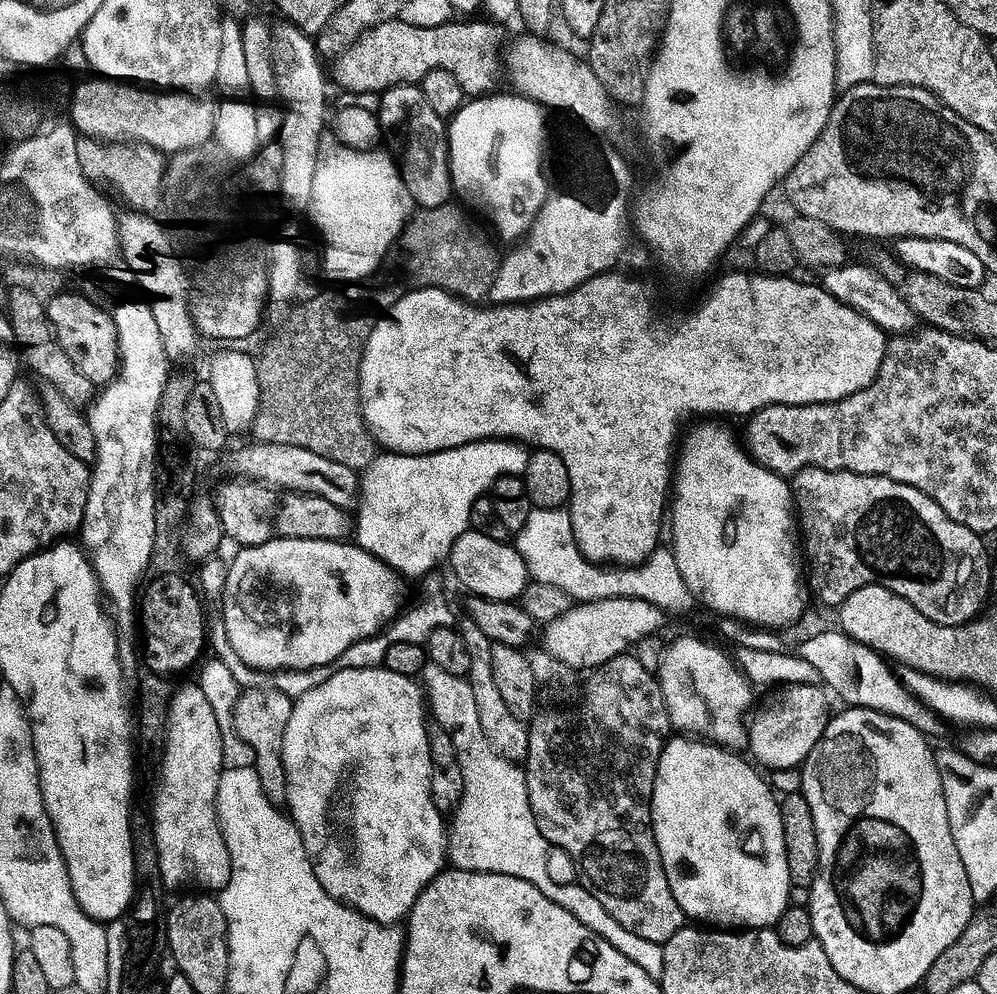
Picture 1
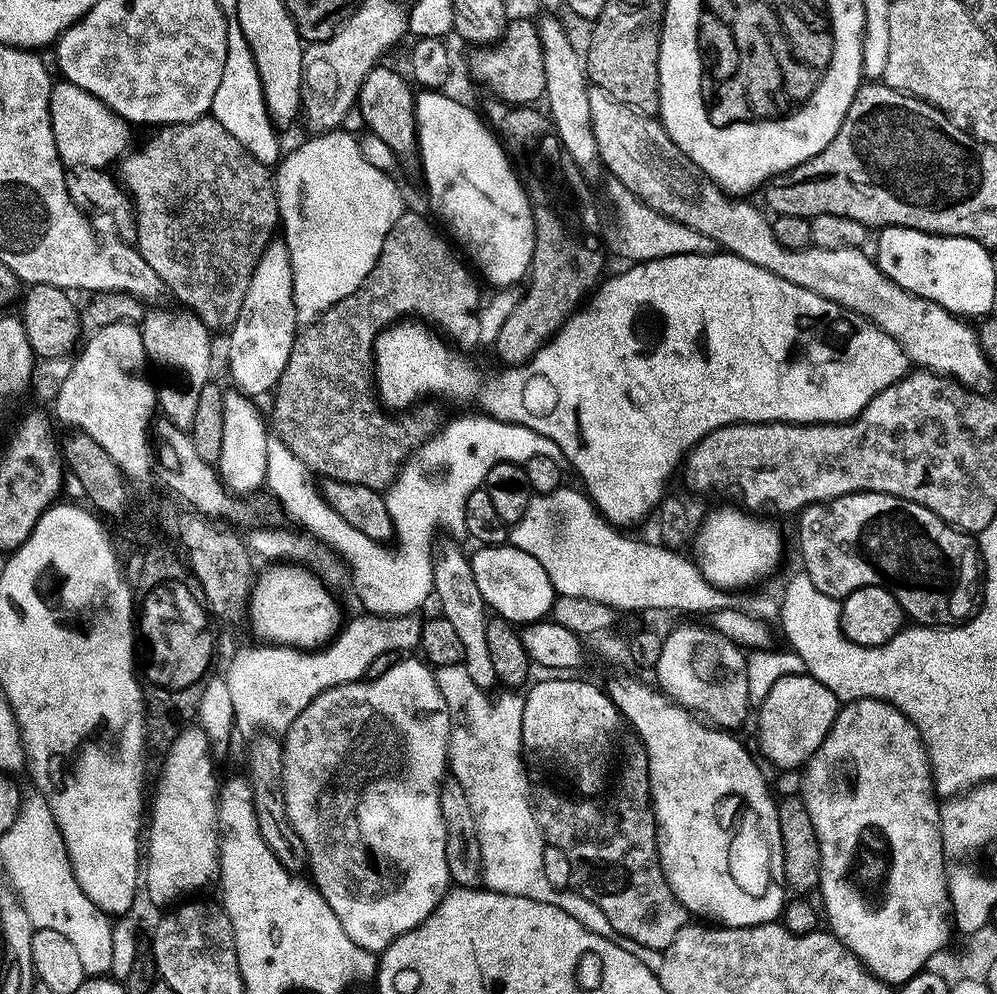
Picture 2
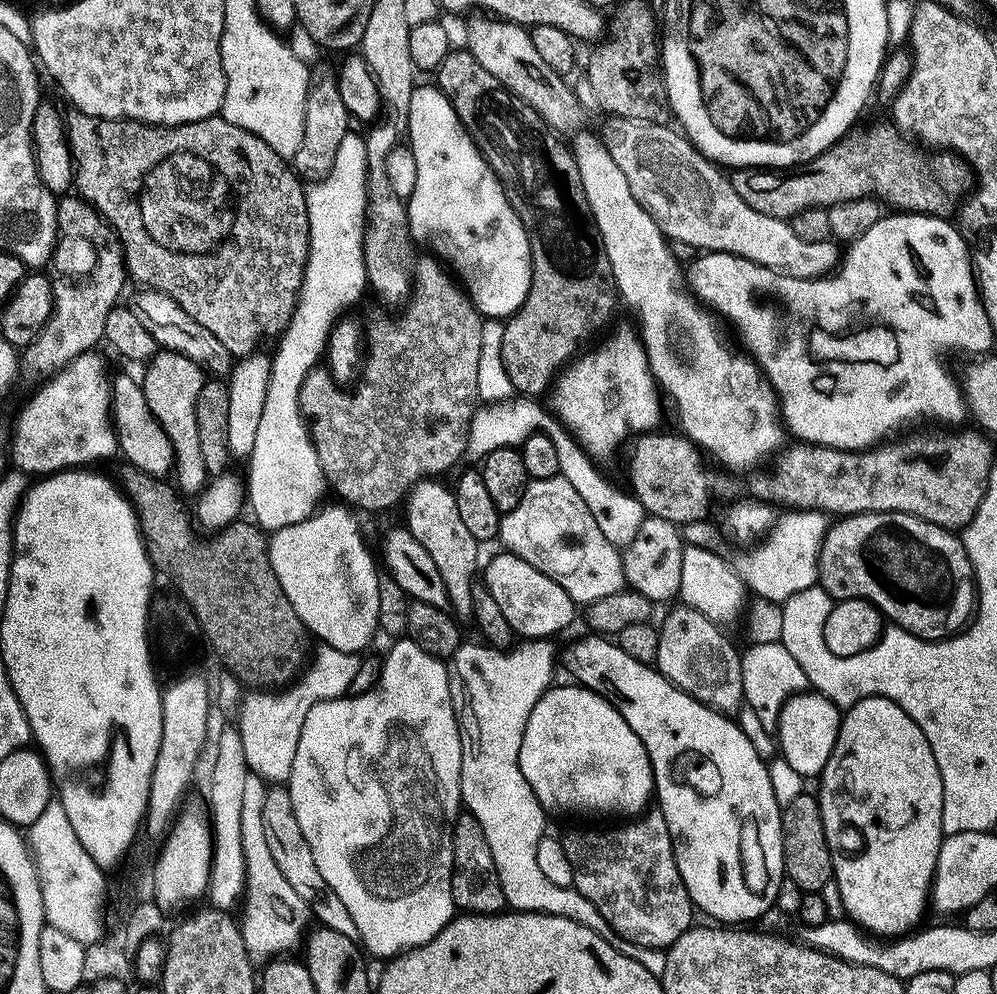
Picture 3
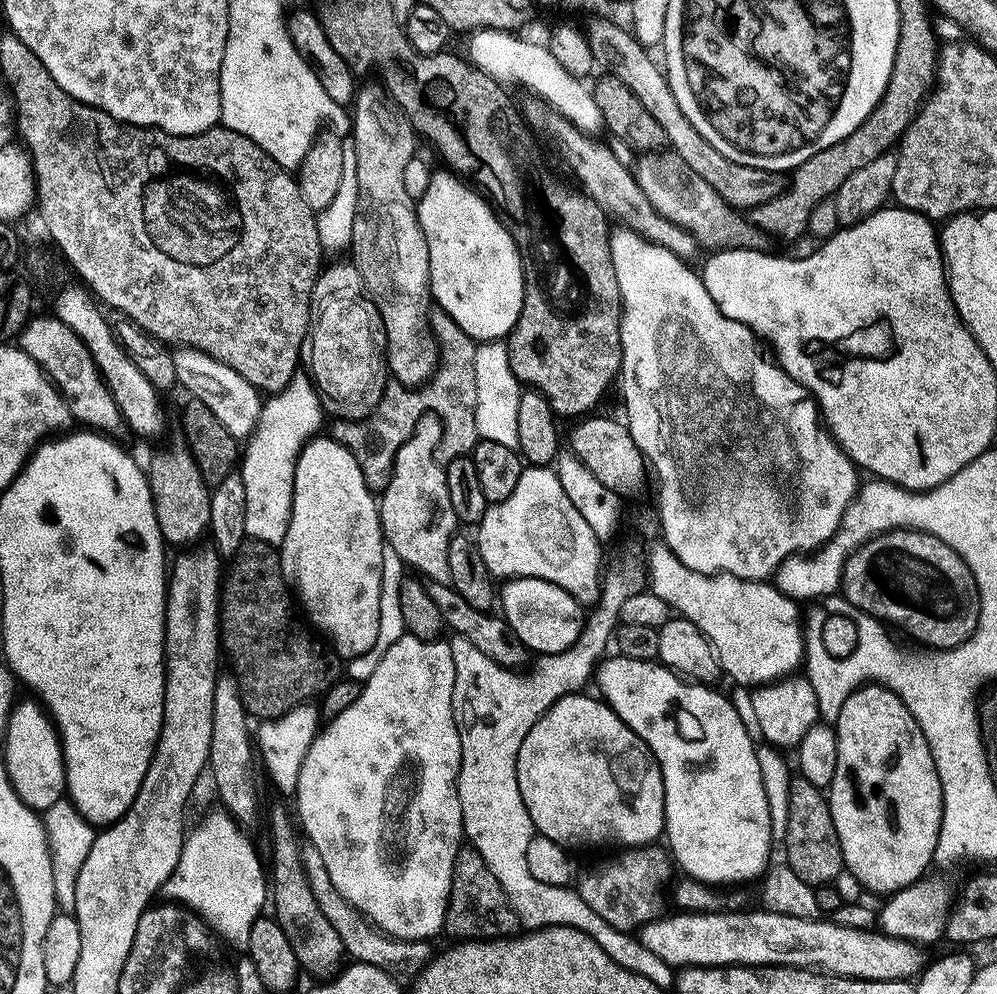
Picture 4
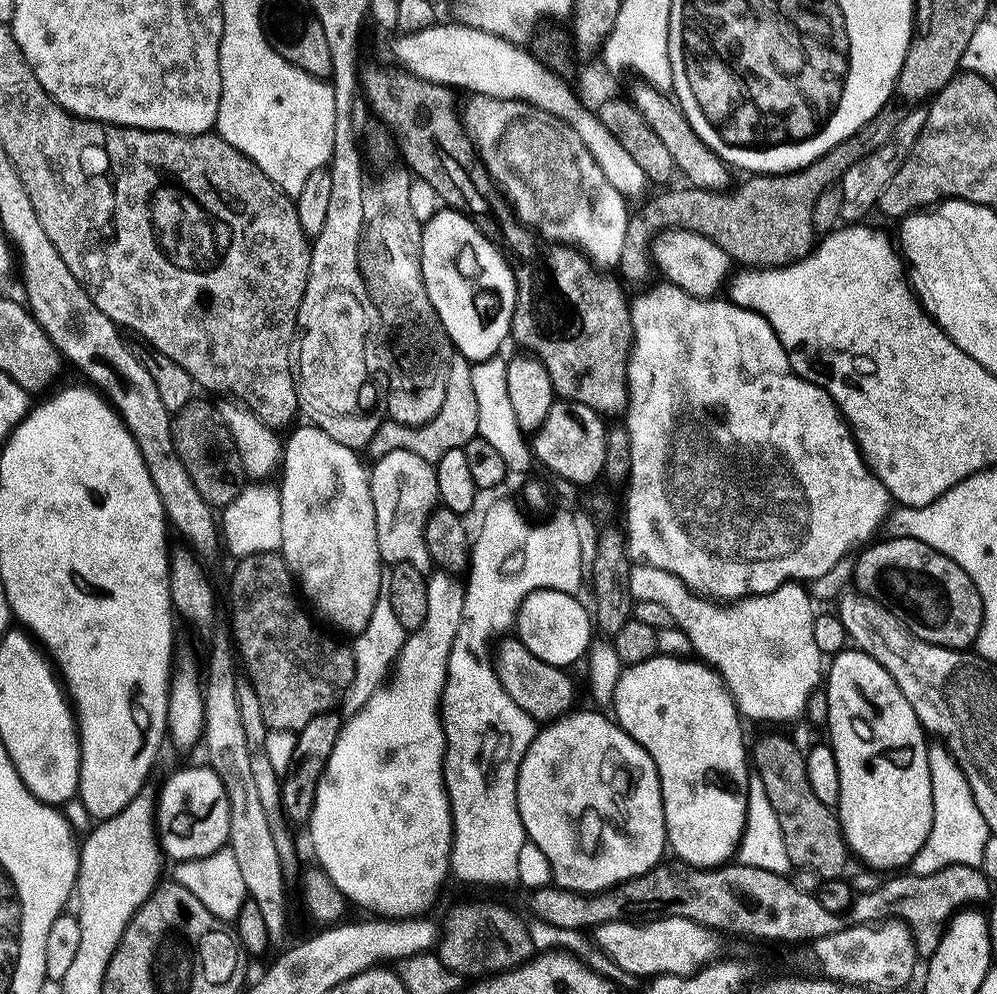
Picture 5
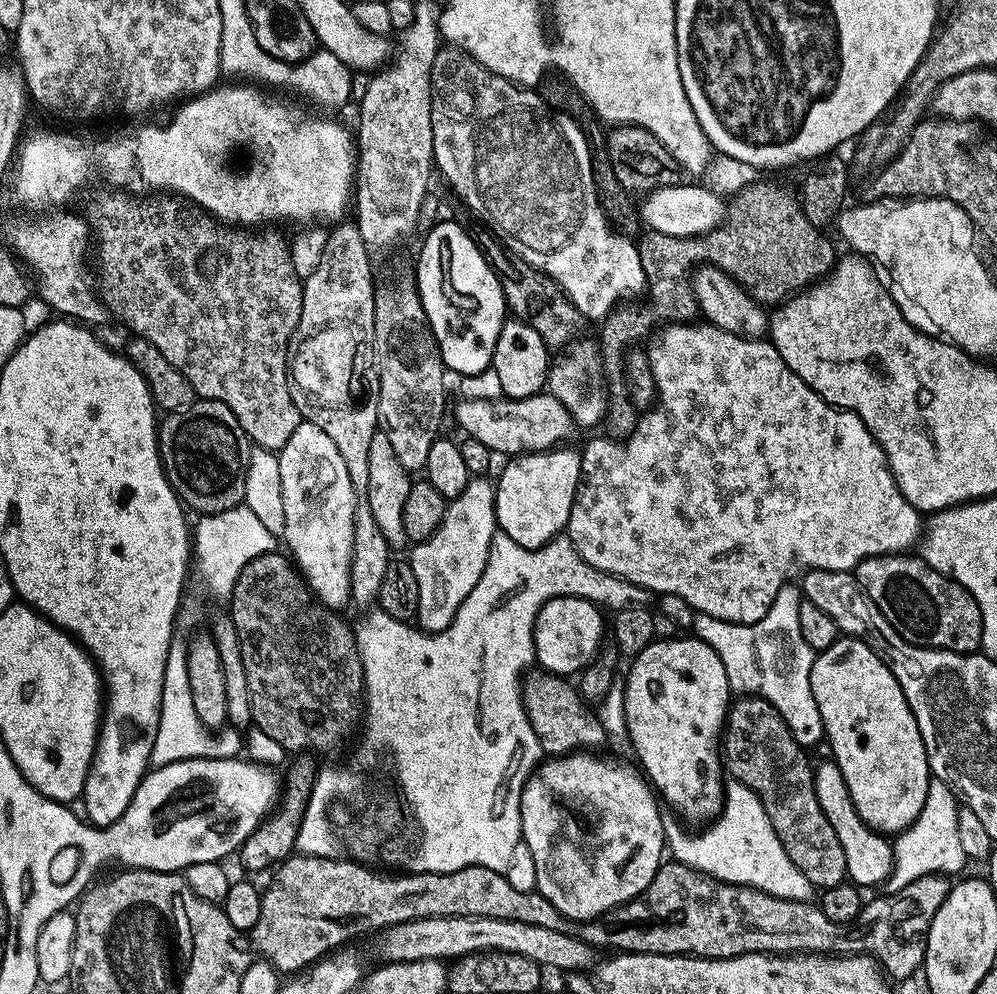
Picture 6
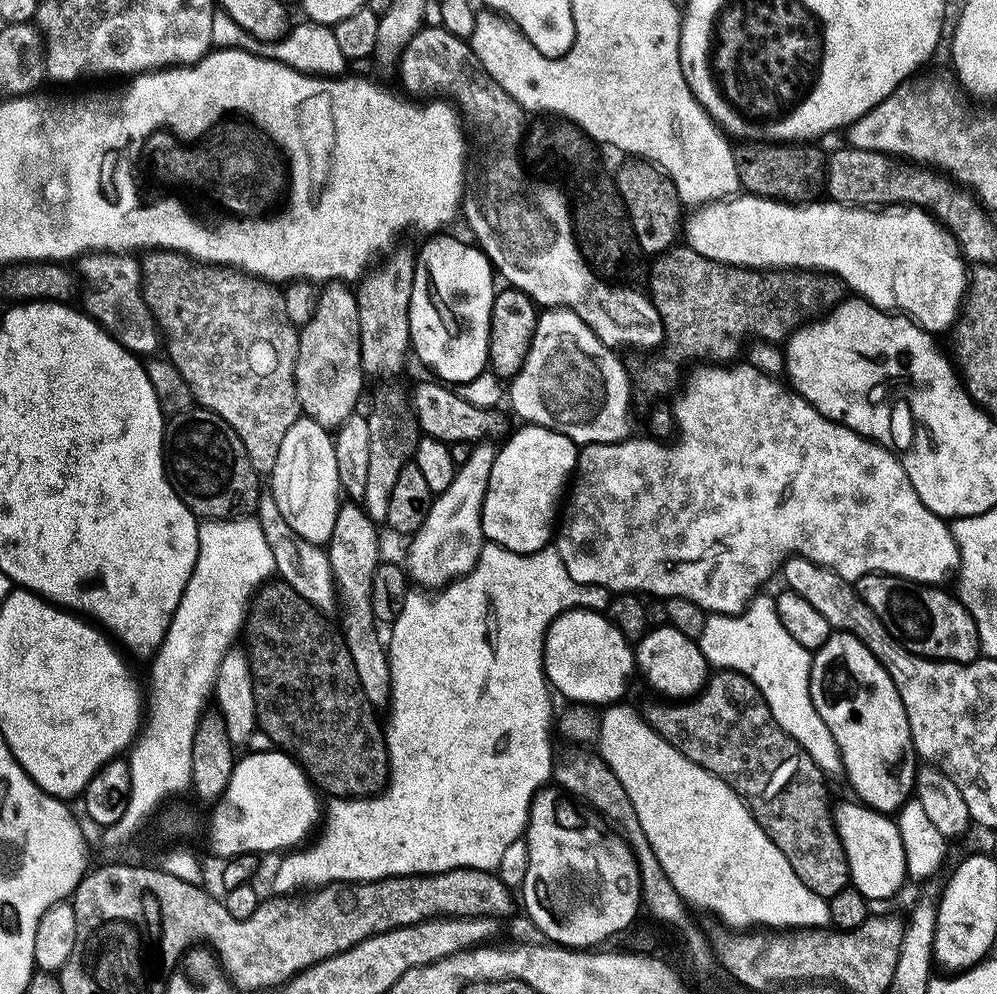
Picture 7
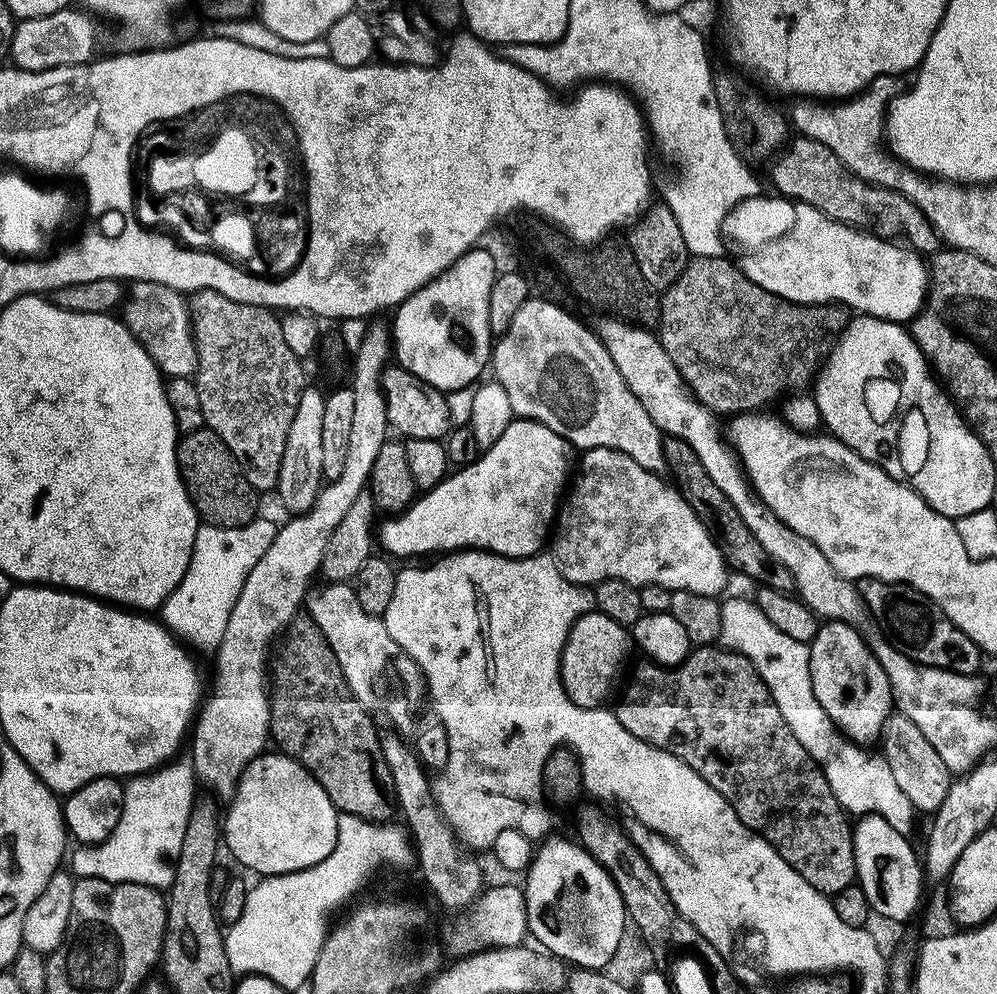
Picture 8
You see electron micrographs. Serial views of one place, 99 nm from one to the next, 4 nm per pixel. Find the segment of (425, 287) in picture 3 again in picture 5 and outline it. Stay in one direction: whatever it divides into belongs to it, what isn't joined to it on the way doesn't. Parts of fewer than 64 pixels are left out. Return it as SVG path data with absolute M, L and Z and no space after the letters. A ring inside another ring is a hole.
M458 374L449 379L446 402L443 403L437 418L421 428L408 428L389 420L383 421L378 434L369 444L368 454L371 454L371 459L377 460L399 449L406 449L407 452L413 452L428 464L435 466L447 453L465 448L470 441L478 437L478 398L475 397L473 378L470 374Z

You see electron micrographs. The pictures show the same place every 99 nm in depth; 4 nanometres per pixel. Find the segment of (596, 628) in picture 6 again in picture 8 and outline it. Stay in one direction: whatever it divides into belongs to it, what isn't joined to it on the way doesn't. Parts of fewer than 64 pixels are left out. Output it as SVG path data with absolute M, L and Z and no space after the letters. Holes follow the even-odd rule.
M591 611L574 625L561 658L560 676L568 697L578 707L599 709L603 705L600 703L611 694L628 660L628 644L630 648L629 629L618 626L618 622L610 622L610 618L598 611Z

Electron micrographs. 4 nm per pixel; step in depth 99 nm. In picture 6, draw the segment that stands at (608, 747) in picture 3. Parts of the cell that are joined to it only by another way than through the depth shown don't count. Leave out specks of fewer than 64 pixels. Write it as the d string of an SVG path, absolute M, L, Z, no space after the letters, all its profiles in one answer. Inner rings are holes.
M573 754L552 758L541 763L538 771L529 778L524 786L522 810L520 811L524 827L523 842L530 846L537 866L535 891L540 892L542 898L546 898L546 902L550 902L550 906L554 906L554 910L558 910L558 914L562 914L568 920L574 920L578 924L585 924L587 920L597 920L599 916L604 916L607 912L614 912L623 904L629 904L631 900L641 896L650 886L650 882L654 882L661 864L665 863L666 820L660 817L661 801L658 799L657 793L650 787L649 781L635 767L633 768L627 768L626 765L619 764L616 760L603 760L600 754Z

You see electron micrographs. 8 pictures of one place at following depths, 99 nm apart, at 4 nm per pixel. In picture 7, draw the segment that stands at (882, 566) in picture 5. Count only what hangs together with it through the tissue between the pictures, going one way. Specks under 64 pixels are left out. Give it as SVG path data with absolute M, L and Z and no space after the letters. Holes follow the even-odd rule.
M879 572L863 576L855 581L856 593L878 614L878 618L890 630L890 634L903 644L910 654L927 660L941 660L951 664L972 664L981 659L980 635L976 619L967 606L955 595L940 586L916 584L897 576L885 576Z

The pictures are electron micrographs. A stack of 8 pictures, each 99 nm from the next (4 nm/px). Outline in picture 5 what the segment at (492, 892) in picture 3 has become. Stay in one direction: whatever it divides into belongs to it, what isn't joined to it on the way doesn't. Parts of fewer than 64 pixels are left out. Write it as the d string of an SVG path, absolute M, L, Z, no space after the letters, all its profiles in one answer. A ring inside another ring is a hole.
M460 904L442 924L442 939L438 955L455 976L487 978L502 972L513 972L530 963L538 949L529 921L524 921L504 904Z

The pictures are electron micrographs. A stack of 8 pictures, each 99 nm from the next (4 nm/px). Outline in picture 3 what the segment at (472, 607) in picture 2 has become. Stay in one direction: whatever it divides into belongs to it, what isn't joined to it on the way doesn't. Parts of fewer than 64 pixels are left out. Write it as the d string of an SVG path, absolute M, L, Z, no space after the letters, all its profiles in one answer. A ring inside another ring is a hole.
M432 482L417 484L407 497L408 520L406 520L406 527L412 531L414 538L418 538L418 542L422 542L422 546L426 546L426 550L430 550L430 558L434 558L434 566L438 566L438 574L442 576L442 582L446 584L448 598L455 615L460 618L463 618L463 616L468 618L471 617L472 607L474 606L472 585L478 576L476 563L480 560L481 545L474 538L474 534L470 534L470 530L466 530L466 525L463 524L462 518L458 514L458 502L456 501L455 491L449 485L447 488L444 484L428 483Z

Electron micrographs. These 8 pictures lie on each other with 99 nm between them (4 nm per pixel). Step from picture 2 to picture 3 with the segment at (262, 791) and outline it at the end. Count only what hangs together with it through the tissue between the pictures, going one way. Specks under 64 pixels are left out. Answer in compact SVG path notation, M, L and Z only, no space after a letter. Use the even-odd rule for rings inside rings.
M272 786L267 789L268 797L264 800L262 815L266 826L266 842L270 842L270 854L282 870L282 878L294 886L294 894L305 900L313 917L320 919L323 927L334 930L346 938L359 941L358 926L354 926L354 918L350 918L350 910L338 899L338 894L330 890L326 878L322 878L318 870L318 862L314 860L314 850L310 850L310 842L306 842L306 834L302 834L302 826L298 826L298 814L294 814L294 802L287 787Z

